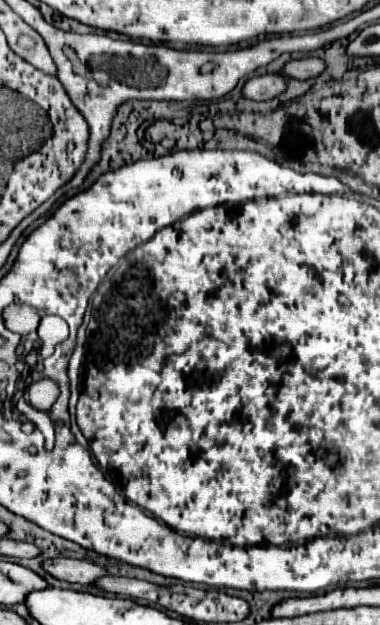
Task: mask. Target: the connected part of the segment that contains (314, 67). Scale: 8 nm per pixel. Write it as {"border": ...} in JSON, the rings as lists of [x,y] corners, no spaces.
{"border":[[[310,57],[310,59],[294,59],[282,67],[282,75],[290,79],[312,79],[324,71],[324,61]]]}

